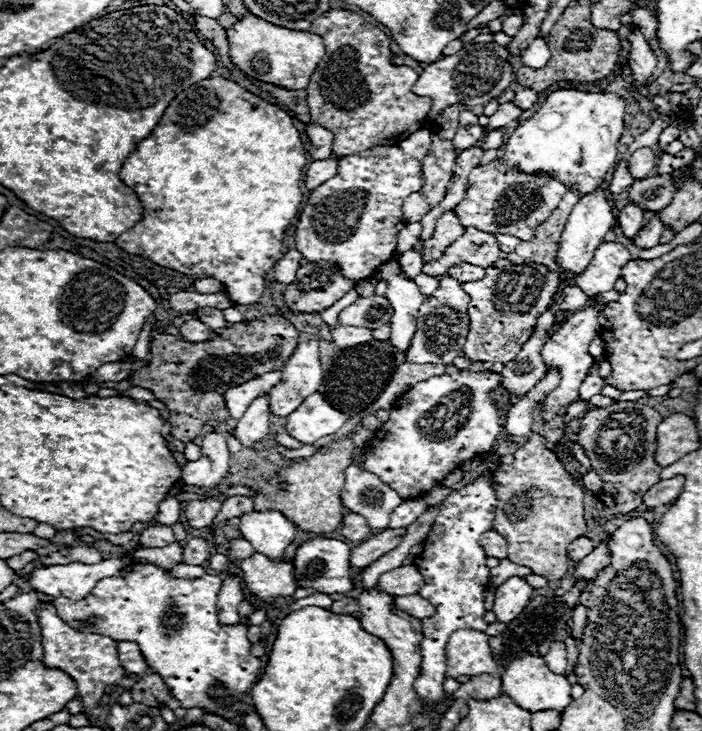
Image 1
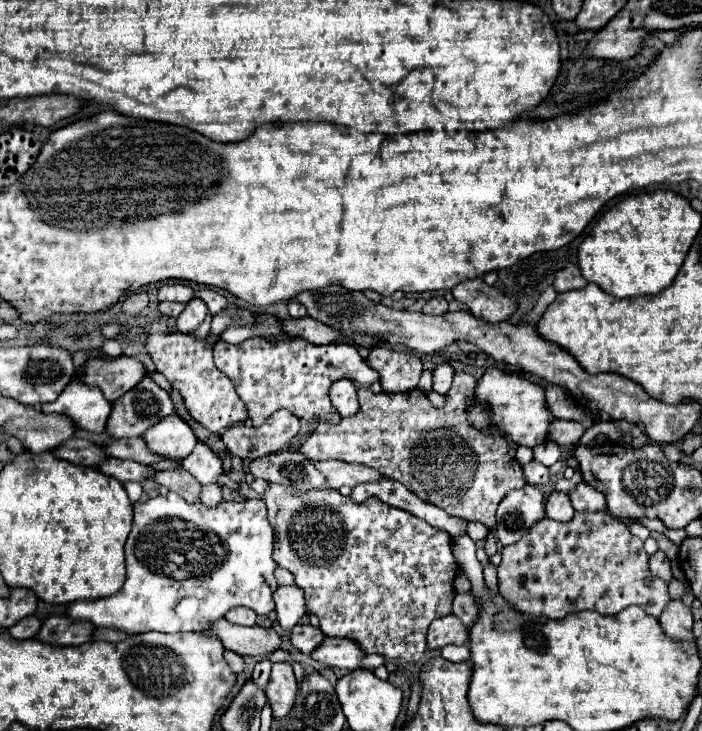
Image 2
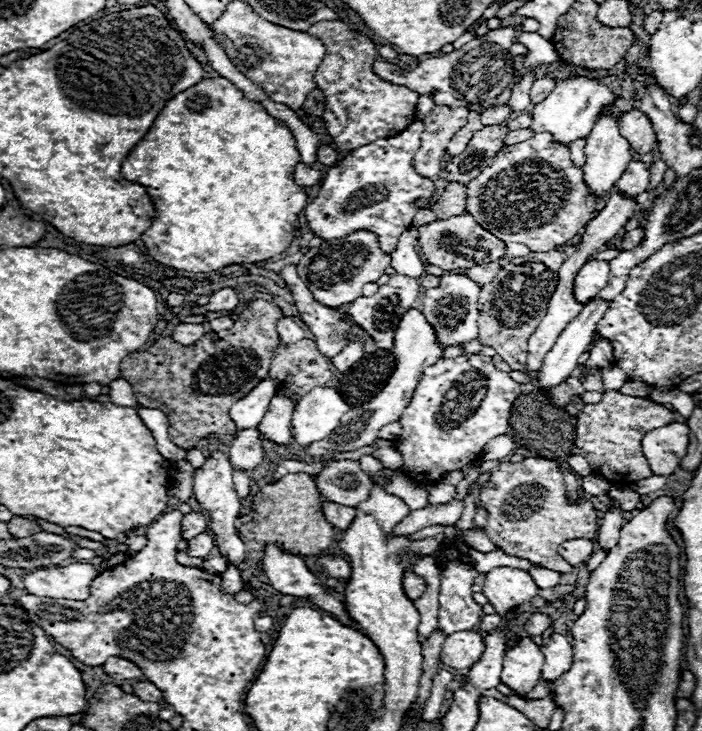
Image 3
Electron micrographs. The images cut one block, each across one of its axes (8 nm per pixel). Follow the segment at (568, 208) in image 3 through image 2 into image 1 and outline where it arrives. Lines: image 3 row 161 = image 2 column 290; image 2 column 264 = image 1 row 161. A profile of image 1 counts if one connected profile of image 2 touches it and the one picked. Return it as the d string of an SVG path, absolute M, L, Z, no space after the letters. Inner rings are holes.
M500 158L472 170L468 184L468 194L454 208L460 224L464 228L476 226L490 234L512 234L520 240L532 240L536 236L536 228L550 218L568 192L560 180L546 174L518 172L506 166Z

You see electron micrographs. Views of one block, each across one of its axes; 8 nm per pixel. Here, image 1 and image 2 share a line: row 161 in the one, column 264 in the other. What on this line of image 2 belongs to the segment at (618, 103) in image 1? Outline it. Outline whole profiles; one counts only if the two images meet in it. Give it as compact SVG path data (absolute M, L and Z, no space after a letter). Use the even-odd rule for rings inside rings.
M168 492L168 496L156 496L134 504L134 526L126 542L126 582L122 590L94 602L72 602L66 614L74 622L90 622L94 628L114 628L130 636L146 634L150 630L206 632L236 606L246 606L258 616L268 616L268 612L274 610L272 594L278 588L274 580L278 564L272 558L272 552L274 530L268 522L264 500L222 502L216 508L206 508L202 502L188 504L182 496Z

